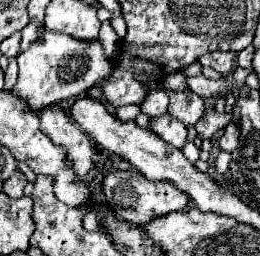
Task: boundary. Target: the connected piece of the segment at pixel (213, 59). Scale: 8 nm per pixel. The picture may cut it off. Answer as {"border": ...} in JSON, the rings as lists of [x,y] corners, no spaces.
{"border":[[[236,51],[207,53],[198,59],[203,67],[211,67],[222,74],[227,74],[236,69]]]}

